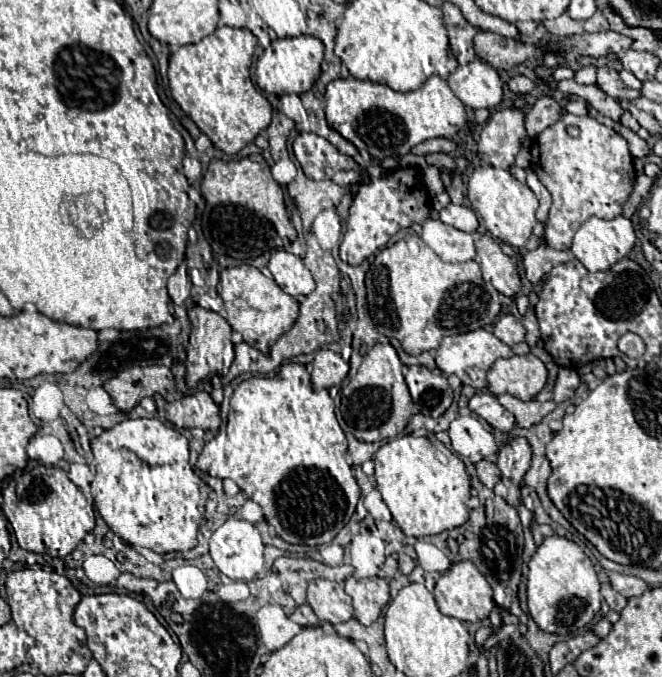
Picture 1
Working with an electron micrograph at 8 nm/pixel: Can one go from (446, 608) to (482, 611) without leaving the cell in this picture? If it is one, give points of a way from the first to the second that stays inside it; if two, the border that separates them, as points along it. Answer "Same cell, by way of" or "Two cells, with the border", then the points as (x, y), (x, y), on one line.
Same cell, by way of (464, 610)

